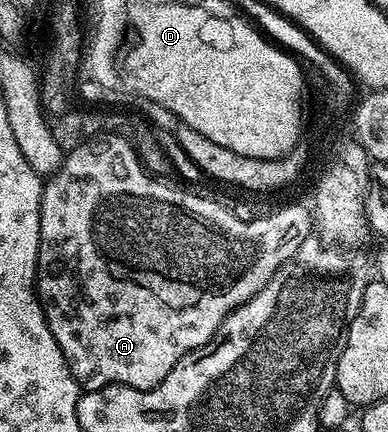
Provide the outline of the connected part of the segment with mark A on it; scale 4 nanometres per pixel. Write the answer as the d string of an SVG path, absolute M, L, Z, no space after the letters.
M105 134L97 135L95 138L85 139L80 145L73 150L73 152L65 155L64 161L60 164L60 169L56 173L53 173L47 179L44 184L44 193L42 194L42 202L40 203L40 253L38 254L38 266L36 267L36 294L40 297L40 305L44 308L44 313L48 319L48 325L50 330L54 334L54 338L58 342L58 346L62 350L62 354L68 360L68 364L72 367L72 372L76 376L77 380L86 382L87 391L93 392L99 388L105 388L108 384L125 384L131 388L153 388L158 386L166 378L166 374L170 374L170 370L174 370L174 366L179 360L186 355L190 350L200 348L205 342L211 338L212 335L218 330L218 326L225 320L232 311L238 306L242 306L248 299L254 294L258 294L258 290L262 290L266 286L266 282L270 282L270 278L274 278L274 274L279 268L288 260L292 258L292 255L297 252L306 243L309 243L310 237L308 236L312 232L312 220L314 224L314 216L311 211L308 212L300 204L288 204L285 208L280 208L277 212L272 212L261 215L255 220L244 220L240 216L235 216L232 213L231 207L219 204L216 200L207 200L204 196L195 196L192 192L183 192L180 188L175 188L174 185L168 184L172 182L165 182L163 179L157 178L144 171L143 164L140 163L140 159L136 156L136 151L132 149L132 143L128 141L122 134L116 134L116 136L104 136Z

